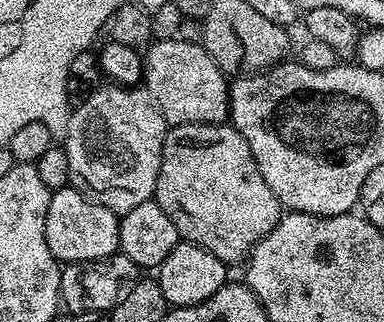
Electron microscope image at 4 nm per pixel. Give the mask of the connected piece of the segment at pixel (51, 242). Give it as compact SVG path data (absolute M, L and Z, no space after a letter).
M70 185L49 196L45 236L51 253L62 264L95 261L118 254L119 216Z

